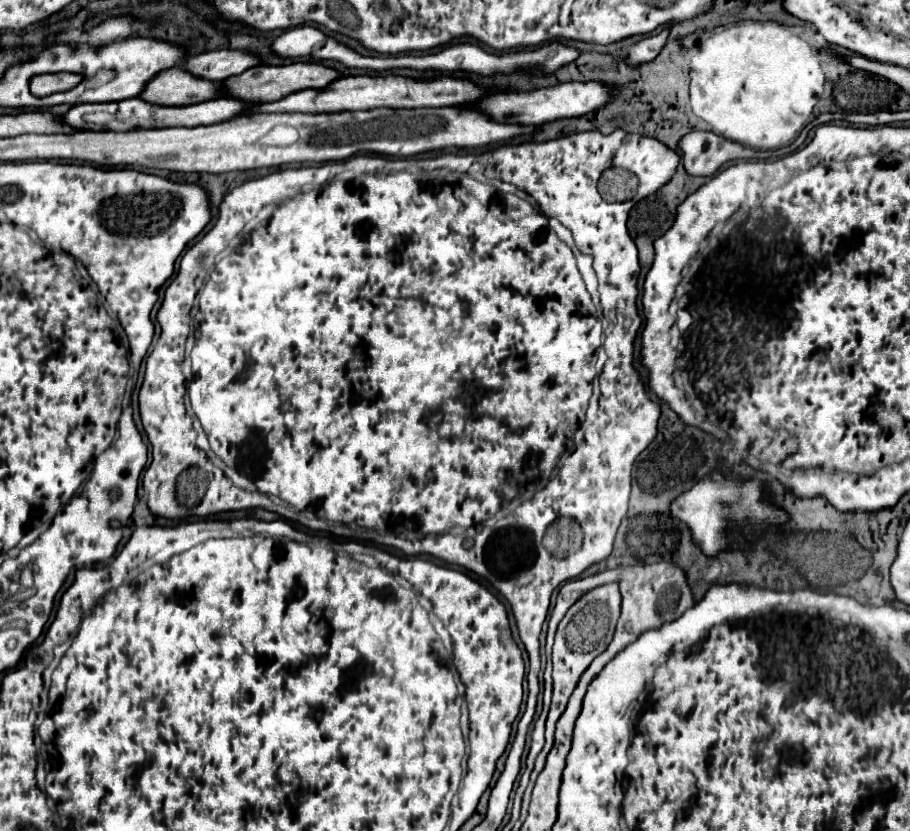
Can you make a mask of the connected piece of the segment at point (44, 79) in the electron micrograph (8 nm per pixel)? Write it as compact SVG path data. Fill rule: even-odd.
M44 74L44 76L34 76L32 78L32 94L34 96L46 96L52 92L62 92L72 86L76 86L82 80L82 76L76 74Z

